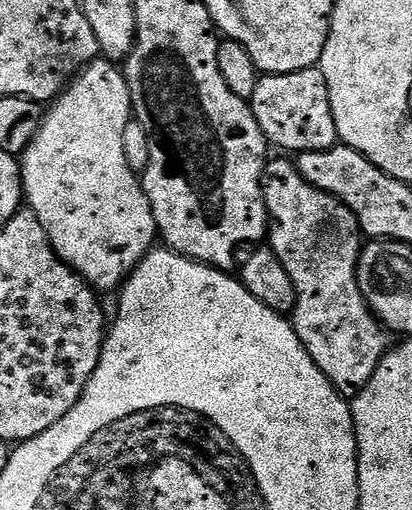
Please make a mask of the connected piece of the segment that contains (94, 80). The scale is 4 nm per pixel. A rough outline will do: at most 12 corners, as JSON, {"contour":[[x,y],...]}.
{"contour":[[100,58],[21,156],[53,250],[114,293],[157,240]]}

